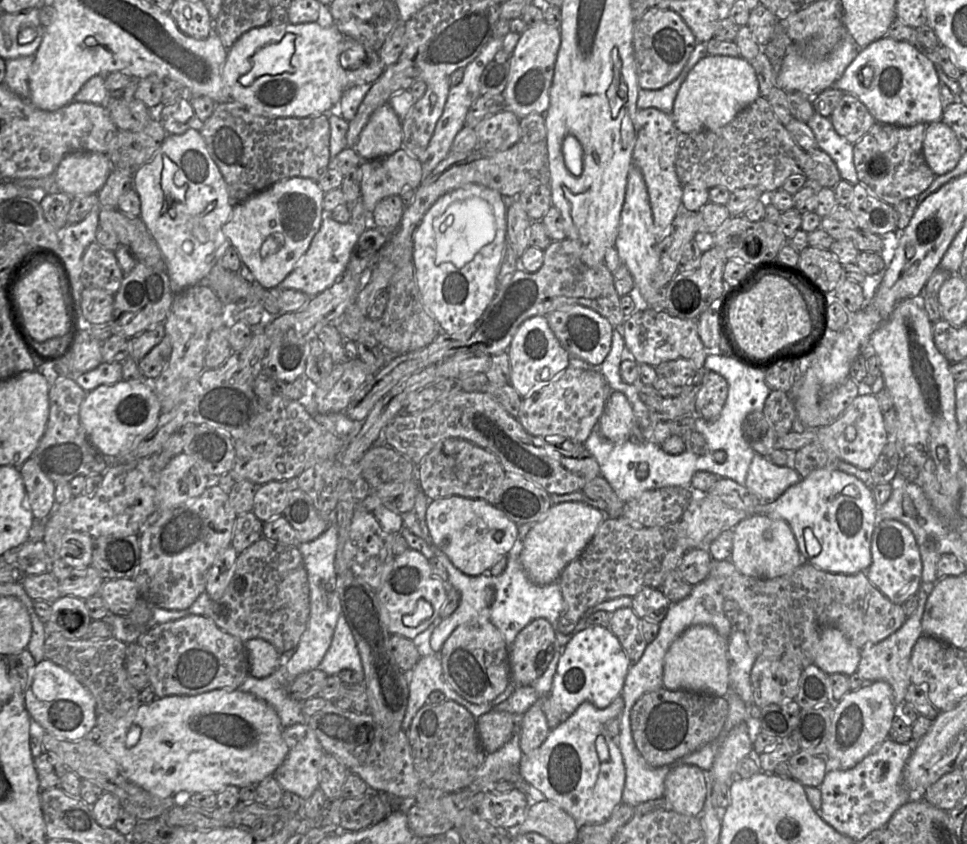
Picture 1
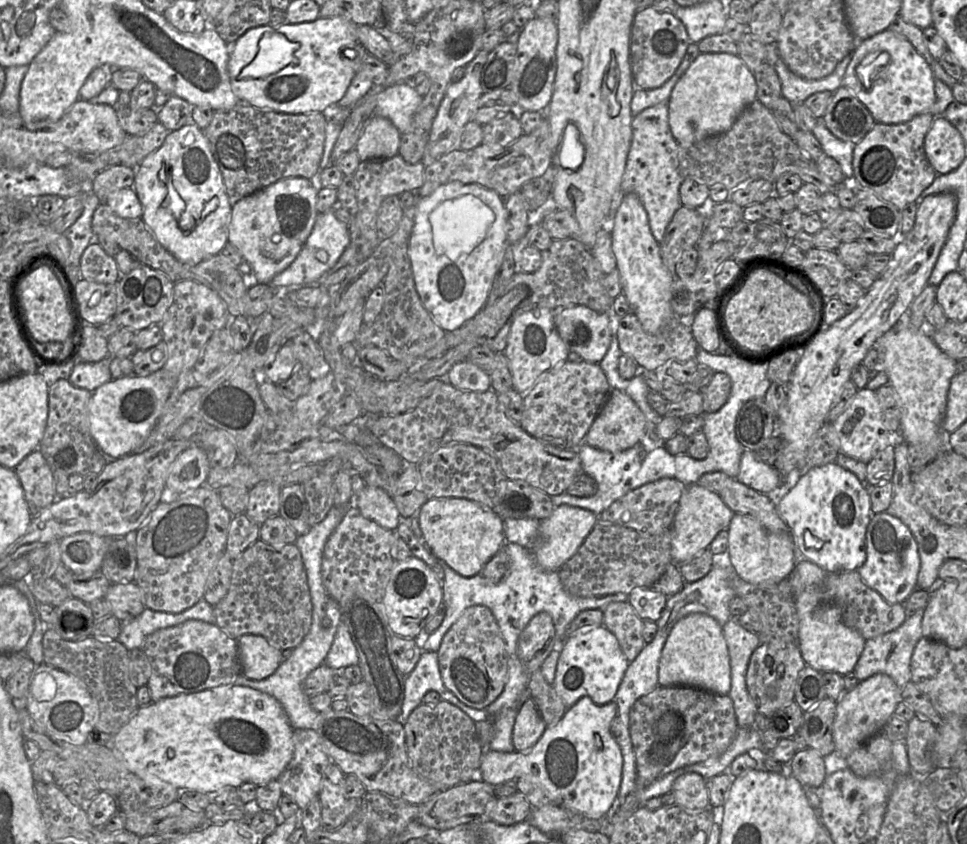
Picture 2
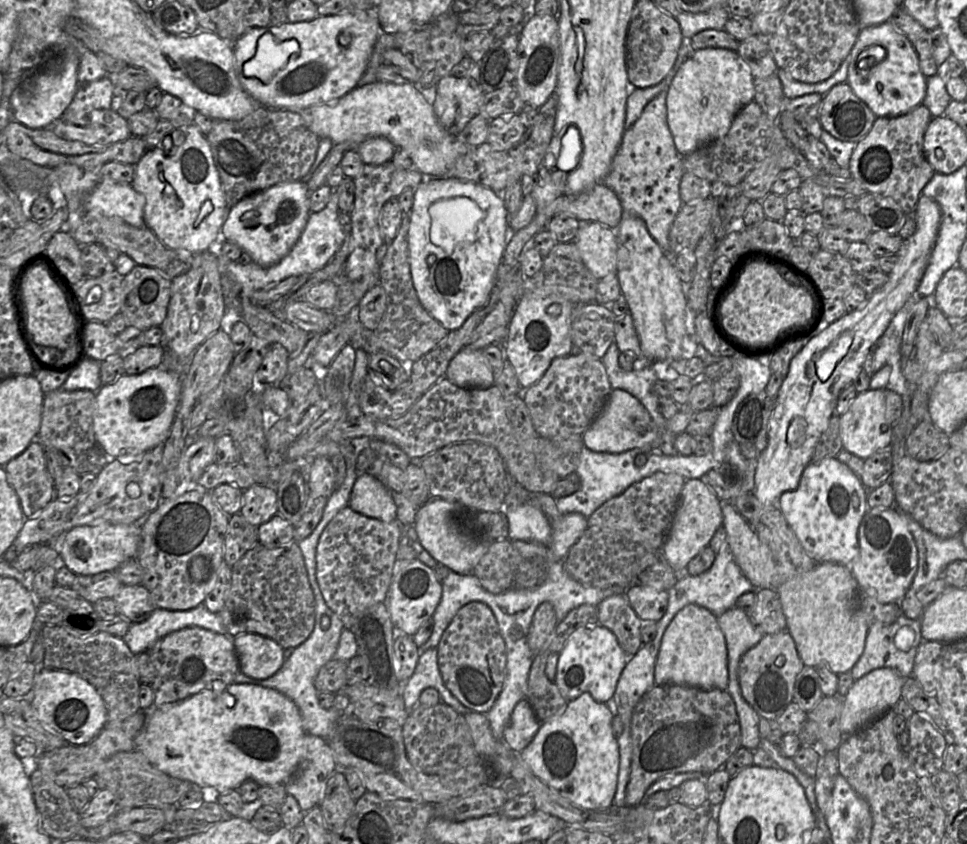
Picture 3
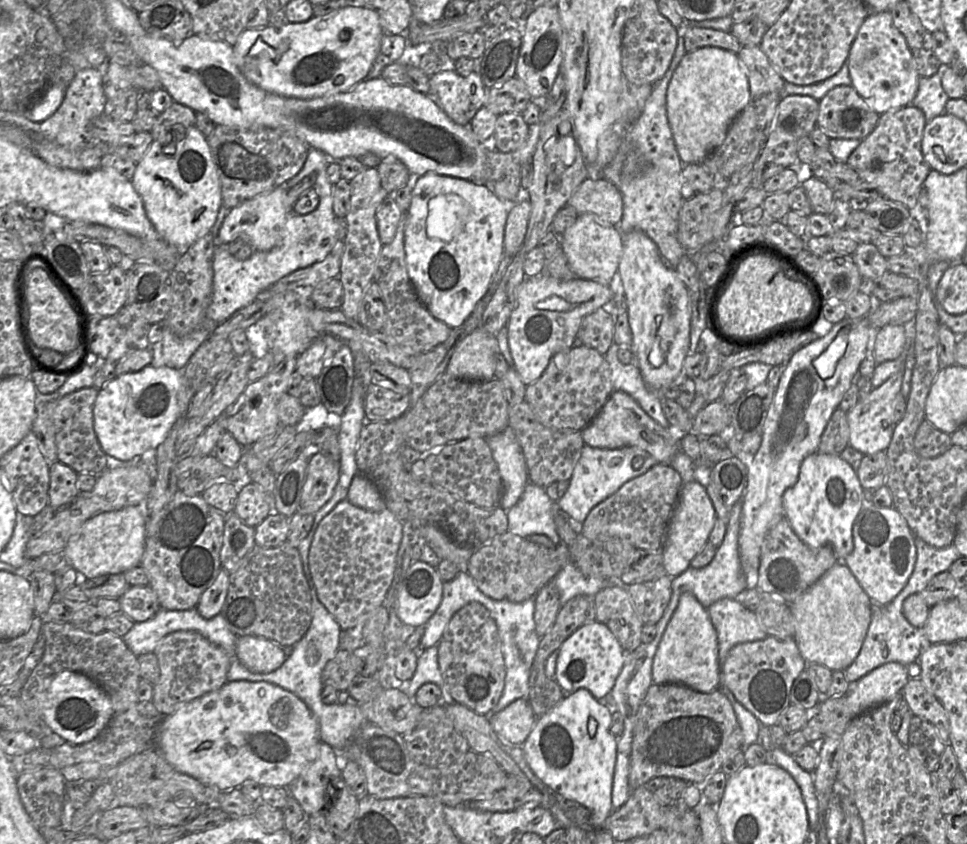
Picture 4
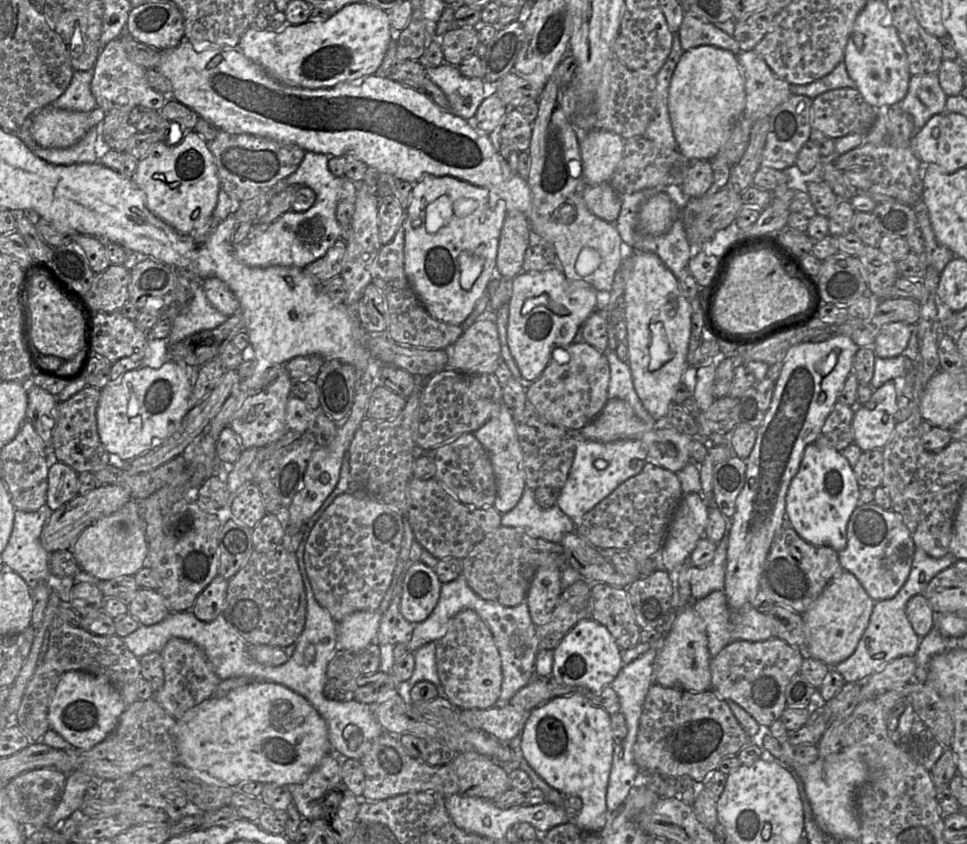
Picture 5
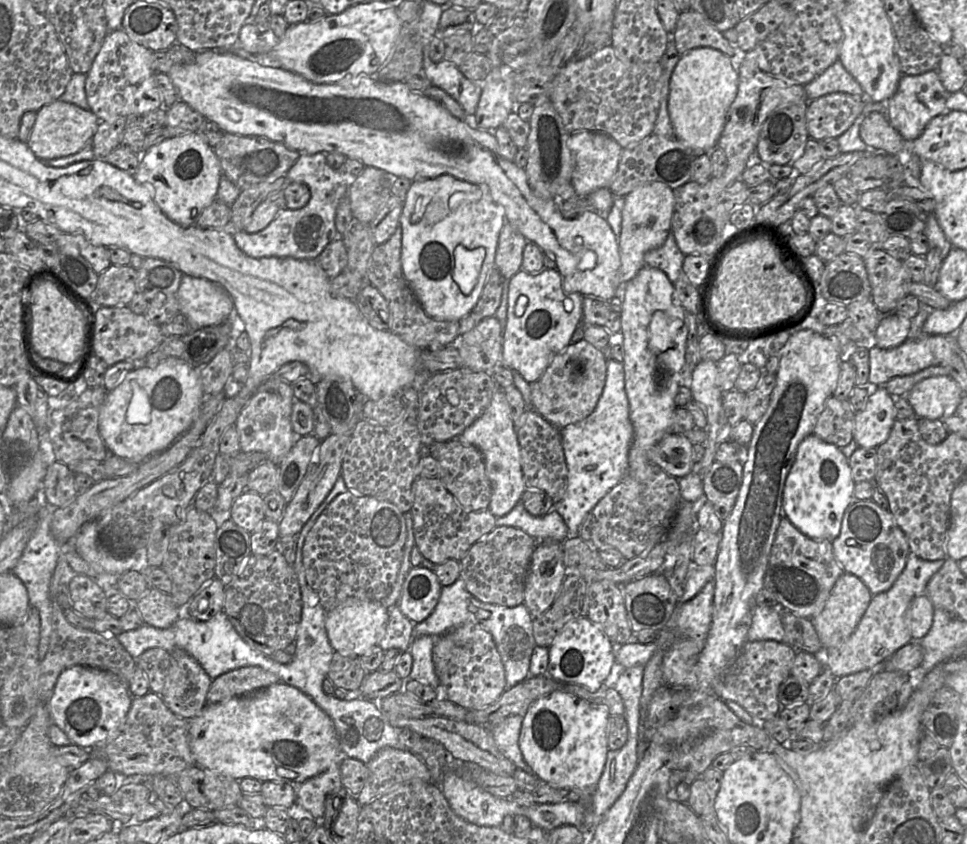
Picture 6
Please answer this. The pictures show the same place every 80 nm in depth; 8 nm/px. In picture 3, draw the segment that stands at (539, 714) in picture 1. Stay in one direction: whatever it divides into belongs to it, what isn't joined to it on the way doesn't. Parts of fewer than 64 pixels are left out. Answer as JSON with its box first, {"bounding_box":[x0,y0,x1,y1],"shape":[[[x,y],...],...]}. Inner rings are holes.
{"bounding_box":[503,699,541,752],"shape":[[[527,699],[515,706],[503,732],[503,742],[513,751],[522,752],[533,740],[541,722]]]}

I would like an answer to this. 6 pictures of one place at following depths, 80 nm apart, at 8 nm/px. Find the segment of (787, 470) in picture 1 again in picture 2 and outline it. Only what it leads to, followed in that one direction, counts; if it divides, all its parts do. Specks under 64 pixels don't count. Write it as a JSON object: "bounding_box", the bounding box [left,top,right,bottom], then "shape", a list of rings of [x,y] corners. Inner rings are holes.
{"bounding_box":[736,450,783,494],"shape":[[[751,450],[743,451],[736,479],[762,494],[778,488],[783,481],[782,475],[774,466],[759,460],[755,451]]]}

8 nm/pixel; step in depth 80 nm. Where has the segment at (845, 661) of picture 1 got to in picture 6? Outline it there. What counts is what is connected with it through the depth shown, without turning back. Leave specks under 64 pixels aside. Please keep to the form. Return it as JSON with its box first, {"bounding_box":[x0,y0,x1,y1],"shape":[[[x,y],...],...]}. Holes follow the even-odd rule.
{"bounding_box":[808,572,872,649],"shape":[[[846,572],[840,576],[834,584],[823,610],[817,616],[808,618],[817,632],[823,649],[839,646],[851,636],[867,610],[872,596],[868,587],[857,576]]]}

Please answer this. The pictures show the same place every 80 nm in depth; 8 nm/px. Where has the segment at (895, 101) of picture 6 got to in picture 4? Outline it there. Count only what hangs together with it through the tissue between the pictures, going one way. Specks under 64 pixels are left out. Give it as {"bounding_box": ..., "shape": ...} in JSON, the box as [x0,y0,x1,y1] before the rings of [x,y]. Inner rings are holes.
{"bounding_box":[911,65,949,122],"shape":[[[942,65],[938,73],[930,77],[920,77],[917,94],[911,105],[921,109],[927,122],[946,113],[949,96],[942,87],[941,76],[948,65]]]}

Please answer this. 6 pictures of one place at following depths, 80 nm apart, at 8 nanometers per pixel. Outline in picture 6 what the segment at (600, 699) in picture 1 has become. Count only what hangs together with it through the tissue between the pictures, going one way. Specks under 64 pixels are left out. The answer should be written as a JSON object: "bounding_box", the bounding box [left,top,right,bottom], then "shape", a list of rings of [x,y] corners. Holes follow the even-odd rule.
{"bounding_box":[547,616,616,692],"shape":[[[581,616],[569,621],[555,637],[548,649],[549,665],[547,675],[551,678],[563,683],[573,683],[584,686],[591,692],[599,690],[603,685],[608,685],[607,679],[611,675],[612,668],[616,663],[615,645],[600,627],[587,616]]]}

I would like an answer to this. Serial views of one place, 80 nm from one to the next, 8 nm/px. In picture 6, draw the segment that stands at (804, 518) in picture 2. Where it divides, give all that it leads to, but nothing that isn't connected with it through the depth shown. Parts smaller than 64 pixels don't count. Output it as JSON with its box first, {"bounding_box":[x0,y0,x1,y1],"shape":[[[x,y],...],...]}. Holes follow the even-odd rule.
{"bounding_box":[782,433,855,541],"shape":[[[812,433],[799,444],[794,463],[787,475],[783,491],[782,516],[785,515],[806,536],[815,540],[832,541],[839,535],[844,512],[854,500],[855,484],[848,458],[840,447],[825,442]]]}

